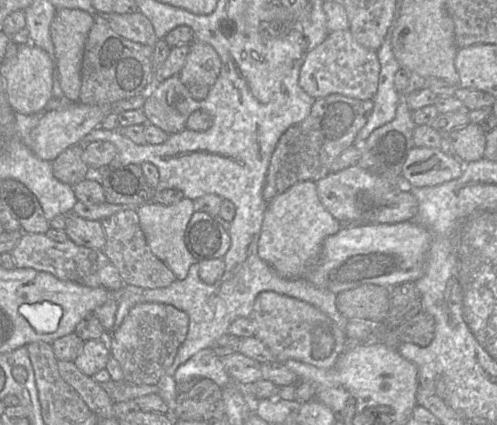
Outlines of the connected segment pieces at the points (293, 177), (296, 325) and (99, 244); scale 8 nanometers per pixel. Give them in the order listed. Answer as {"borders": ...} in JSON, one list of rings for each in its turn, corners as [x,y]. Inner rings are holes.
{"borders":[[[[340,94],[315,99],[309,115],[281,135],[271,156],[263,199],[269,203],[299,182],[316,182],[325,178],[334,160],[354,144],[357,133],[366,124],[372,109],[372,99],[360,100]]],[[[272,291],[261,292],[255,299],[250,319],[256,324],[255,336],[273,353],[276,362],[285,363],[292,359],[317,368],[331,368],[345,351],[346,336],[326,314],[311,304]]],[[[71,212],[67,214],[64,231],[79,246],[98,250],[105,247],[106,236],[101,221],[88,220]]]]}

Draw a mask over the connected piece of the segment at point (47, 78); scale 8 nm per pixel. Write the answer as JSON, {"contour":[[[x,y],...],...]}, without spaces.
{"contour":[[[32,43],[19,45],[17,55],[3,61],[1,73],[6,82],[7,99],[15,113],[43,113],[53,97],[53,61],[48,53]]]}

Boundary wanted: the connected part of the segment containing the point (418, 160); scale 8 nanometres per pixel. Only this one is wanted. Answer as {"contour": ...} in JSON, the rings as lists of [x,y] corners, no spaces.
{"contour":[[[414,146],[403,164],[402,177],[413,187],[435,186],[460,177],[467,165],[440,148]]]}

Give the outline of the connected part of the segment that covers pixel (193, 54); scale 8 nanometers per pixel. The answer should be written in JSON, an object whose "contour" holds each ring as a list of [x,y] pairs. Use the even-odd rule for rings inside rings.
{"contour":[[[195,40],[189,46],[185,65],[179,73],[181,82],[188,88],[195,84],[211,87],[220,74],[219,55],[212,46],[204,42]]]}

